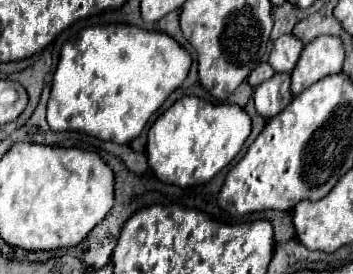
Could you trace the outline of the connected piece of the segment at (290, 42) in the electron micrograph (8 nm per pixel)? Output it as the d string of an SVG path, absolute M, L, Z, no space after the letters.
M284 34L274 42L274 48L270 52L270 66L276 72L290 74L300 58L304 44L294 34Z

